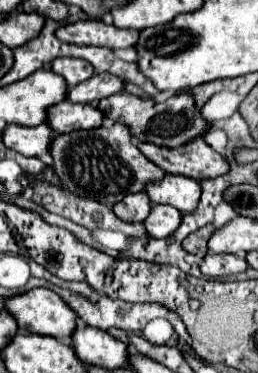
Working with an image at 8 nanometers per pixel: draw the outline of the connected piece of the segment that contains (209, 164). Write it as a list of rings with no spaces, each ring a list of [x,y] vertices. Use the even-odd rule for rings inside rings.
[[[202,137],[192,139],[186,147],[168,149],[154,143],[138,143],[138,149],[166,173],[186,175],[196,181],[220,177],[230,171],[230,163],[216,153]]]

